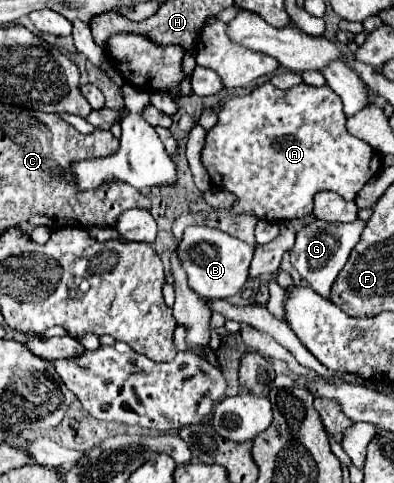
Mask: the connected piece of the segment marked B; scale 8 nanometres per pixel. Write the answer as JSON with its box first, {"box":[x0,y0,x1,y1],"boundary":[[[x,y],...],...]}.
{"box":[177,226,255,300],"boundary":[[[189,226],[183,232],[183,238],[177,246],[177,256],[181,260],[183,270],[187,272],[189,286],[201,298],[221,298],[221,300],[235,296],[245,286],[253,252],[255,246],[245,244],[235,236],[229,236],[221,230],[207,226]]]}

